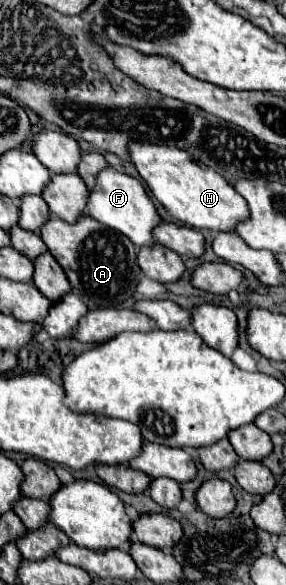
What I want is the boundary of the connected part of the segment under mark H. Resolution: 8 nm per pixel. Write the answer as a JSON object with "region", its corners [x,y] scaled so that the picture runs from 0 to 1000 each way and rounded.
{"region":[[[458,239],[444,256],[465,284],[514,311],[528,332],[633,383],[668,390],[724,390],[738,397],[815,397],[822,383],[864,373],[864,345],[815,325],[815,318],[745,287],[668,277],[647,256],[479,239]]]}

